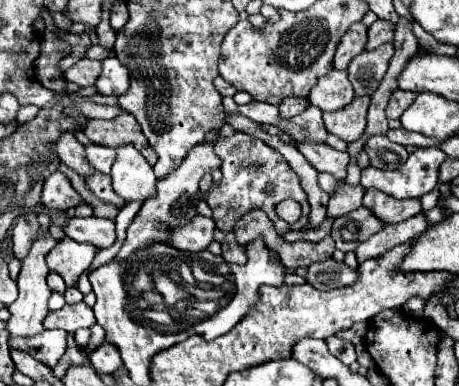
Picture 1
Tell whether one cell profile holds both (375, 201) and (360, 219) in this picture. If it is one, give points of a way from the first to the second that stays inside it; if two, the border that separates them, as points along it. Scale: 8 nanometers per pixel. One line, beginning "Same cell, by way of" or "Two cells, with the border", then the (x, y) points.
Two cells, with the border (362, 206), (366, 207), (366, 209), (369, 209), (372, 215), (375, 215), (378, 219), (381, 219), (385, 226)

